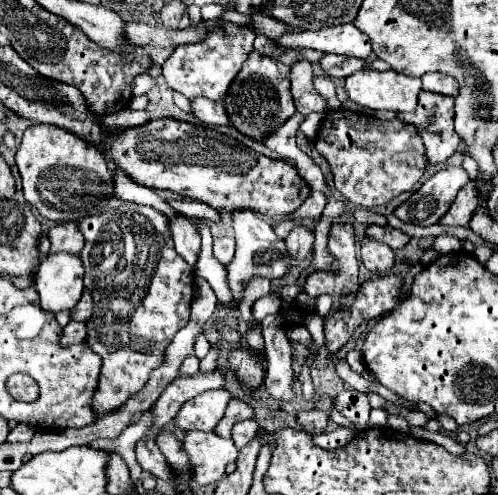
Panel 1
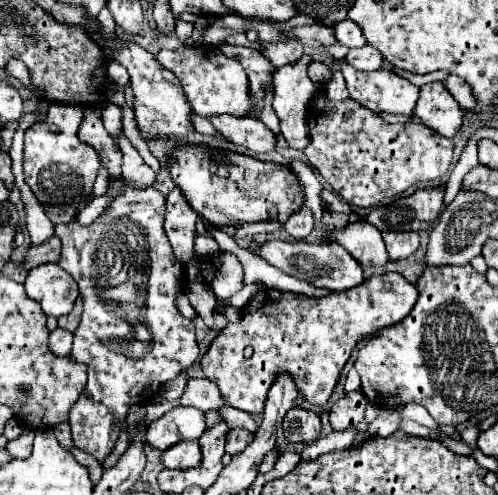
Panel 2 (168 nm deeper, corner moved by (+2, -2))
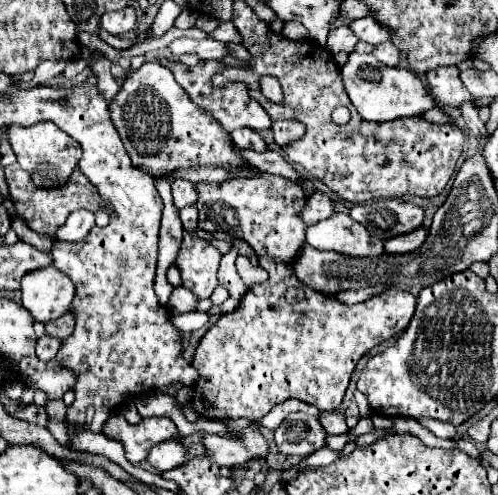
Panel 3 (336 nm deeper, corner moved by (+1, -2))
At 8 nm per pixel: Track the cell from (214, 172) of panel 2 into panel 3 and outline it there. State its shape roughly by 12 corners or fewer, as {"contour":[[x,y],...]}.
{"contour":[[289,178],[199,182],[199,228],[249,242],[269,280],[203,336],[211,420],[337,410],[415,296],[301,288],[307,196]]}

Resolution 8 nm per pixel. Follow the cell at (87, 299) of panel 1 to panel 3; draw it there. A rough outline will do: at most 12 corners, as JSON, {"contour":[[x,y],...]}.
{"contour":[[63,314],[45,324],[47,334],[61,338],[71,334],[75,314]]}

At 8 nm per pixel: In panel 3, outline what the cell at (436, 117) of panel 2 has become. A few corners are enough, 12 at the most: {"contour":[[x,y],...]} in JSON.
{"contour":[[457,66],[425,74],[439,108],[471,102]]}

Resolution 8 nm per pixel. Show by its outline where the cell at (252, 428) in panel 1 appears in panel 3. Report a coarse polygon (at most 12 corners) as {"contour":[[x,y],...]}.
{"contour":[[255,428],[239,438],[205,434],[205,450],[231,468],[267,456],[267,440]]}

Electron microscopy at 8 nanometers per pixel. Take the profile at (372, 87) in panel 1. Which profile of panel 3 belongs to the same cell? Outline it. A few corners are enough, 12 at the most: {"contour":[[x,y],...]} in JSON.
{"contour":[[351,52],[345,90],[371,122],[435,106],[409,68]]}

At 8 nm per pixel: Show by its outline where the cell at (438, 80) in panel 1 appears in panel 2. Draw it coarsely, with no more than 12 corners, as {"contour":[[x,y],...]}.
{"contour":[[452,74],[444,80],[450,94],[464,110],[476,106],[472,88]]}

